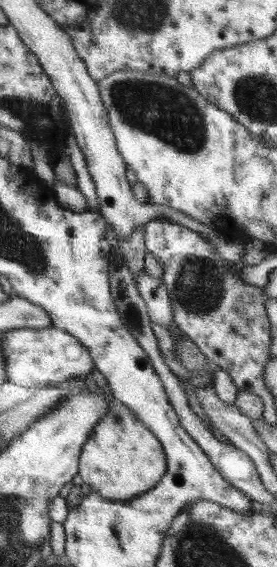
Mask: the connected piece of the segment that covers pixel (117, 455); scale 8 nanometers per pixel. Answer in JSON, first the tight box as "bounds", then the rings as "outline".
{"bounds":[79,399,167,502],"outline":[[[113,399],[110,412],[102,418],[102,421],[93,430],[90,440],[83,446],[79,458],[79,475],[84,483],[92,487],[92,492],[112,501],[127,502],[158,485],[158,482],[166,474],[167,459],[156,435],[152,434],[152,431],[148,430],[146,425],[138,420],[125,404]]]}

